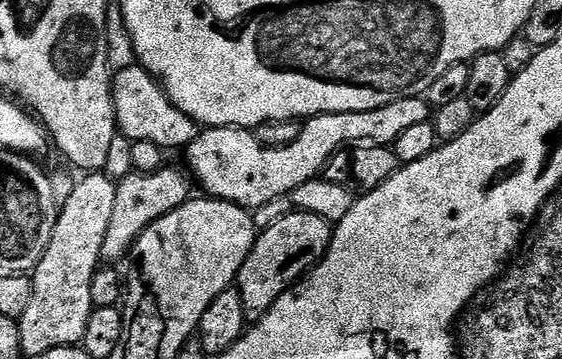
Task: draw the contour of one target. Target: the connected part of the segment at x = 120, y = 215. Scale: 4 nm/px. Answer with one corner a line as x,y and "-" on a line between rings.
166,165
160,171
134,173
117,183
115,213
111,213
111,222
107,224
107,237
103,237
102,260
117,261
113,259
128,256
132,252
134,243
152,223
189,202
190,176
184,170
172,171
171,167

